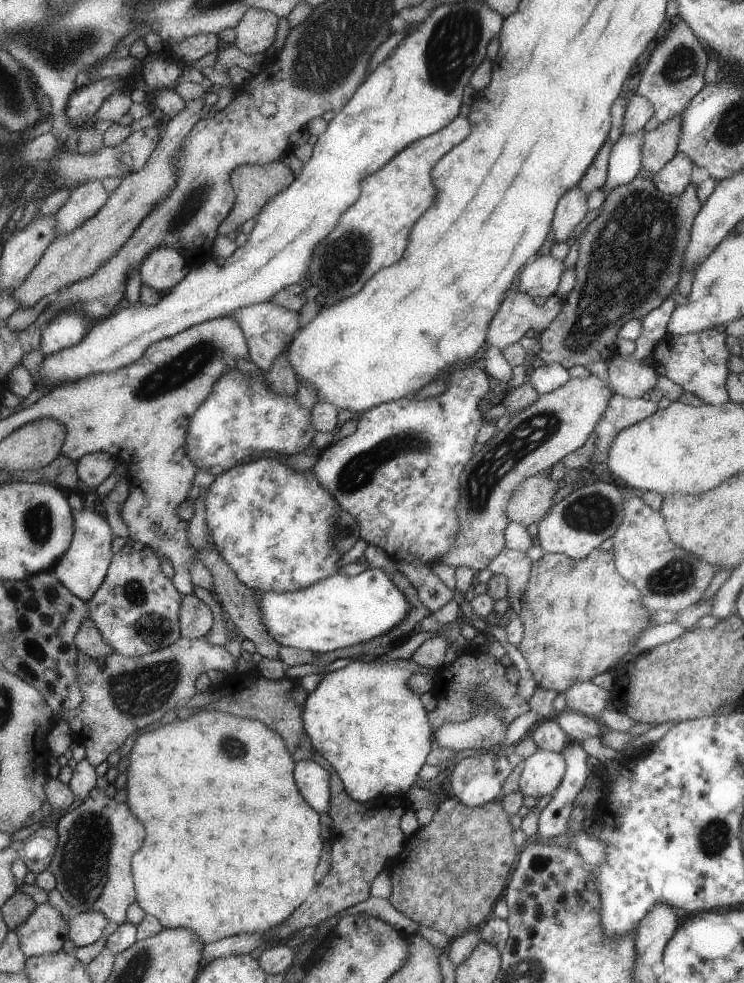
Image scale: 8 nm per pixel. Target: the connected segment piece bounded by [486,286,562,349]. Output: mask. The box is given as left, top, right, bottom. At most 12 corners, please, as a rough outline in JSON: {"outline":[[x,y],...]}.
{"outline":[[513,286],[489,322],[486,344],[498,349],[531,328],[543,330],[561,310],[553,294],[542,306]]}

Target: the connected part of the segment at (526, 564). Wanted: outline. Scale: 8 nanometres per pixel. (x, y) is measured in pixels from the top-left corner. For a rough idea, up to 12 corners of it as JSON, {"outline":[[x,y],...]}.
{"outline":[[505,547],[486,568],[505,576],[509,594],[520,600],[531,560]]}

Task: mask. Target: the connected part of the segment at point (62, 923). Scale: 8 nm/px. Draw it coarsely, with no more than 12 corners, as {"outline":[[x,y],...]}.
{"outline":[[48,902],[15,931],[28,957],[62,951],[70,922]]}

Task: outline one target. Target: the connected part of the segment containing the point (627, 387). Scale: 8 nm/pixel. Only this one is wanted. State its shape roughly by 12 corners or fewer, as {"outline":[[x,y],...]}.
{"outline":[[617,352],[607,360],[611,390],[639,398],[657,382],[655,368]]}

